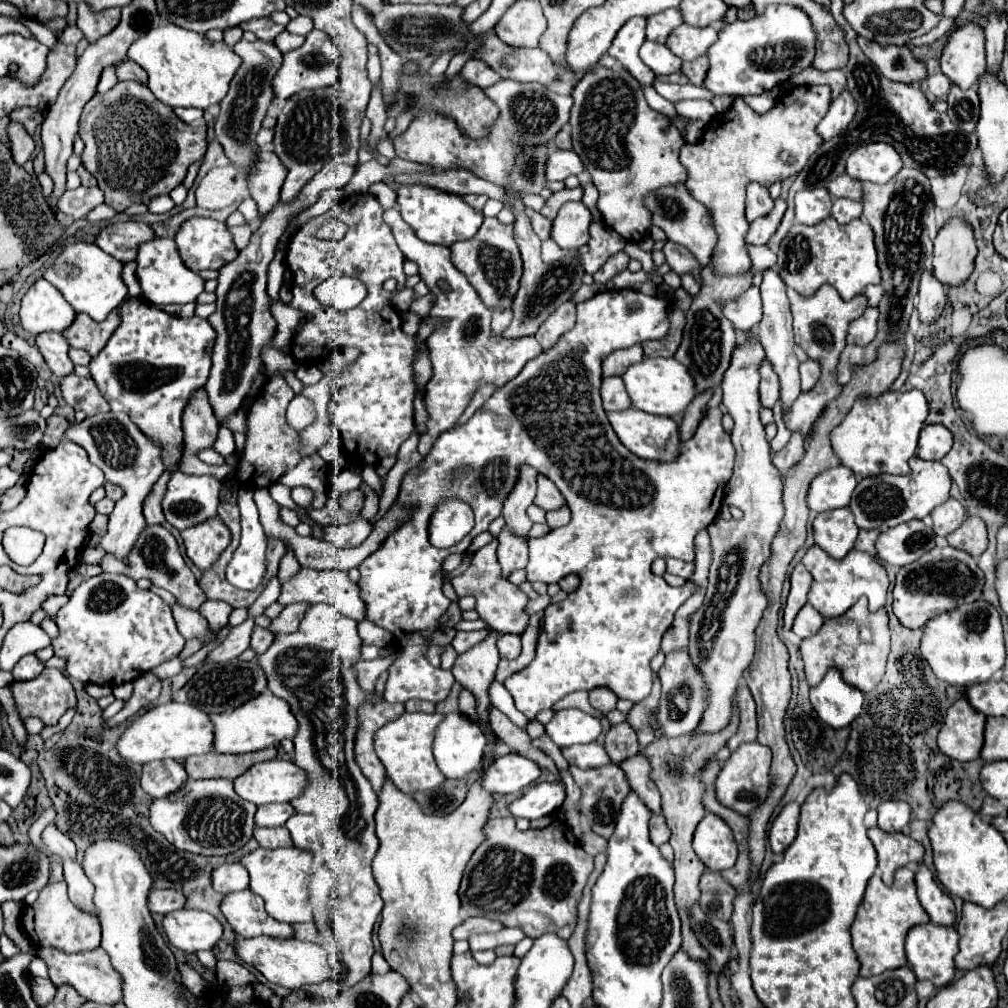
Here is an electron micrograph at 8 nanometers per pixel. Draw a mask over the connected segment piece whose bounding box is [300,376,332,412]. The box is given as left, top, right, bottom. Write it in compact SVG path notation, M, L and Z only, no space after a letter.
M323 376L318 384L304 388L304 390L300 392L300 396L306 396L306 398L314 404L314 408L316 408L318 412L324 412L324 410L328 408L328 402L330 402L329 385L331 381L332 378L330 378L330 376Z

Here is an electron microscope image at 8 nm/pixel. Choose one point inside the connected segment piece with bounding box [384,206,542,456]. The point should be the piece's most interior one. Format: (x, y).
(465, 355)

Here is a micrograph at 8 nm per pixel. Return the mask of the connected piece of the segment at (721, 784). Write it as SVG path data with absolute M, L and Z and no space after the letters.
M750 742L750 744L740 744L738 750L732 752L732 756L724 762L720 774L718 774L718 780L716 780L716 794L718 794L718 800L744 814L744 816L750 816L766 798L768 798L768 792L770 792L770 760L772 760L772 752L770 748L758 744L758 742Z

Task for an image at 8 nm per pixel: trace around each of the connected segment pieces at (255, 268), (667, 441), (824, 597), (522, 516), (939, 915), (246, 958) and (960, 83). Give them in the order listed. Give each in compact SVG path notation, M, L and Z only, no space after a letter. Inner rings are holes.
M282 204L276 206L270 216L260 224L260 228L252 234L250 244L226 266L222 266L216 288L216 312L208 318L212 328L216 330L216 344L212 352L212 368L206 382L206 390L218 420L236 412L252 384L252 378L258 374L262 366L260 348L268 346L276 320L268 312L268 296L266 296L266 272L268 264L274 258L278 246L278 232L282 232L282 220L286 220L286 208Z
M630 406L630 408L620 410L620 412L608 412L608 420L610 420L616 436L620 438L620 442L640 458L666 462L666 460L672 460L678 452L678 444L680 444L678 424L672 418L650 416L650 414L644 414L642 410L634 408L634 406ZM674 438L676 438L676 442L674 442Z
M812 546L812 548L806 550L802 562L814 578L812 588L808 592L808 602L824 618L842 616L850 606L856 604L856 600L860 596L868 598L868 606L870 606L872 612L876 612L878 608L884 606L886 590L888 590L888 574L886 574L884 566L874 556L870 556L866 552L860 552L860 550L850 550L842 560L836 560L836 558L828 556L822 548Z
M522 468L522 476L502 510L506 526L512 530L514 536L520 538L528 538L528 530L532 526L530 518L526 516L526 508L534 502L536 496L536 476L538 474L532 468Z
M920 864L918 872L916 872L916 886L918 886L920 904L928 912L932 922L946 924L946 926L956 922L952 898L934 882L932 872L924 864Z
M236 938L234 950L238 958L250 966L254 966L268 982L280 984L284 988L300 988L302 984L314 984L318 980L330 980L330 976L338 976L338 962L328 964L328 954L324 948L312 942L300 942L296 938L280 940L280 938Z
M974 24L954 30L944 44L940 68L958 88L976 88L986 72L984 32Z

